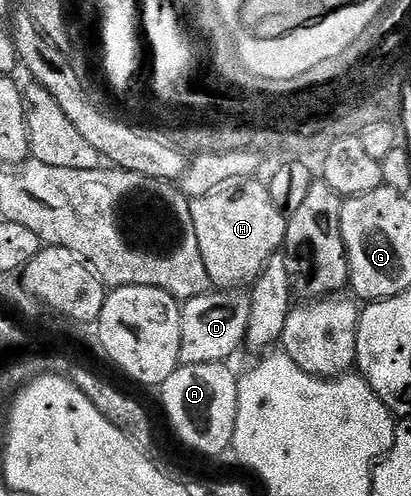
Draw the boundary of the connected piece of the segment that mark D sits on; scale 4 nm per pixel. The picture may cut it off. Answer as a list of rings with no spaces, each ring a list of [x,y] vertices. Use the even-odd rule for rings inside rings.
[[[213,289],[211,292],[187,299],[180,307],[182,316],[182,348],[180,349],[180,364],[227,363],[228,357],[239,346],[245,345],[246,328],[250,324],[251,297],[239,289]]]

